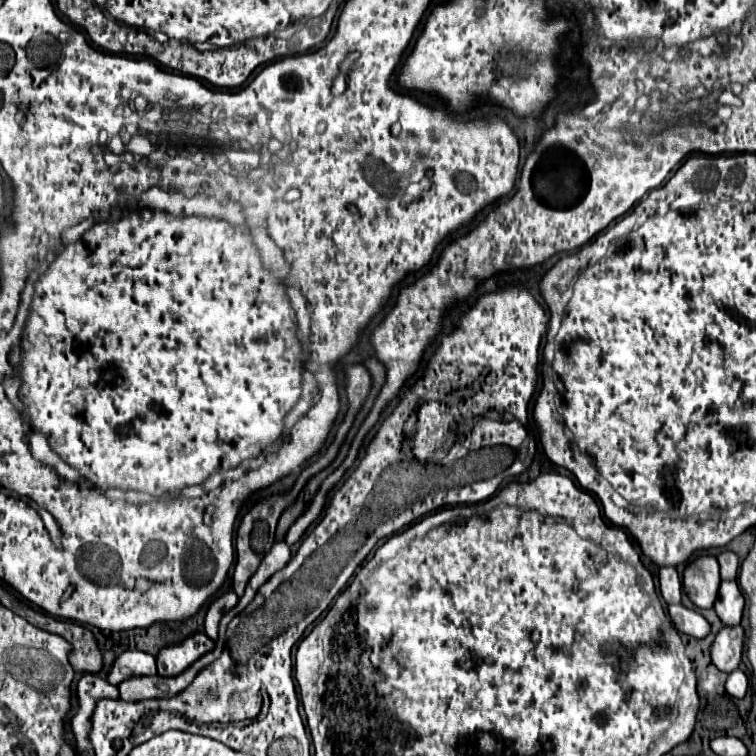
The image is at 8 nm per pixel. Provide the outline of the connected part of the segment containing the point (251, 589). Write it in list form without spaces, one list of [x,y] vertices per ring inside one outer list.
[[[284,541],[274,543],[272,551],[268,553],[268,557],[264,557],[260,569],[256,571],[256,575],[254,575],[252,581],[248,583],[248,589],[246,589],[244,597],[240,599],[240,607],[246,607],[246,605],[254,599],[256,591],[268,581],[268,577],[272,577],[276,571],[280,571],[280,569],[284,569],[284,567],[288,565],[290,557],[292,557],[292,555],[290,555],[290,547],[288,547]]]

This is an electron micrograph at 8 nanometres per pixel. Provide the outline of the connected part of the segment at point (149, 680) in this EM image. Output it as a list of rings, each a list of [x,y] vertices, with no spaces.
[[[218,649],[206,653],[196,663],[192,663],[190,669],[182,671],[176,677],[132,677],[132,681],[124,681],[120,685],[120,699],[124,701],[144,701],[144,699],[162,699],[162,697],[174,697],[184,687],[188,687],[194,677],[204,669],[206,665],[214,663],[218,659]]]

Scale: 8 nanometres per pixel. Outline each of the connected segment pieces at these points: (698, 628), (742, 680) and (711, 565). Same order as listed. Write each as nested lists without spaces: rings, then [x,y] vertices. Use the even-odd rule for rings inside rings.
[[[670,605],[668,611],[680,633],[696,639],[704,639],[710,633],[710,623],[698,611],[686,609],[684,605]]]
[[[736,669],[734,673],[730,673],[728,681],[726,681],[726,691],[732,697],[742,699],[746,695],[746,691],[748,691],[748,677],[746,677],[746,673],[740,671],[740,669]]]
[[[700,557],[696,563],[688,563],[685,567],[684,591],[700,609],[712,609],[718,597],[720,581],[722,579],[716,557]]]

